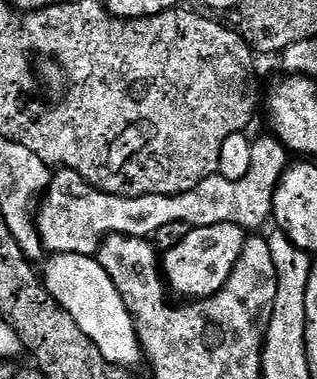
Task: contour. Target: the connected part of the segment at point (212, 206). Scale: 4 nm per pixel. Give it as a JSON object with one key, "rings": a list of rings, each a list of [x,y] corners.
{"rings":[[[274,136],[268,138],[256,138],[251,148],[250,172],[238,181],[228,181],[220,175],[212,175],[202,180],[202,184],[191,189],[185,194],[147,194],[137,198],[123,198],[117,194],[108,194],[104,190],[86,182],[83,176],[76,170],[57,169],[52,175],[52,183],[49,184],[42,201],[36,211],[36,227],[40,233],[40,239],[45,251],[52,254],[86,254],[95,255],[99,251],[100,243],[110,234],[125,234],[131,238],[148,238],[155,236],[164,224],[174,221],[186,221],[192,227],[210,227],[220,223],[238,224],[245,230],[260,227],[272,215],[273,196],[280,182],[281,176],[290,164],[288,151]]]}

